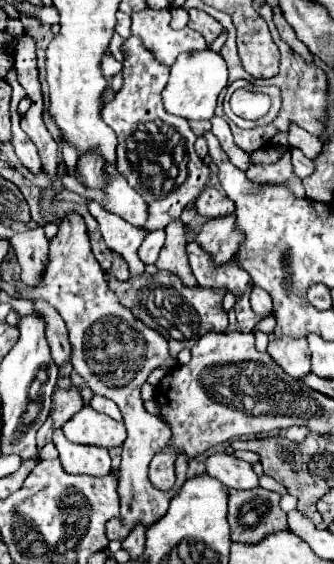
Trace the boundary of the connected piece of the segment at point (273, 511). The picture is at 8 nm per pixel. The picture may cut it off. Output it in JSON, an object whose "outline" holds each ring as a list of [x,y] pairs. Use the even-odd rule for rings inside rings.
{"outline":[[[262,487],[246,491],[246,493],[230,489],[228,521],[230,521],[232,541],[234,543],[248,543],[248,545],[260,543],[270,533],[278,533],[278,531],[286,531],[288,529],[286,513],[280,509],[280,495],[272,493],[272,491],[266,491]]]}

